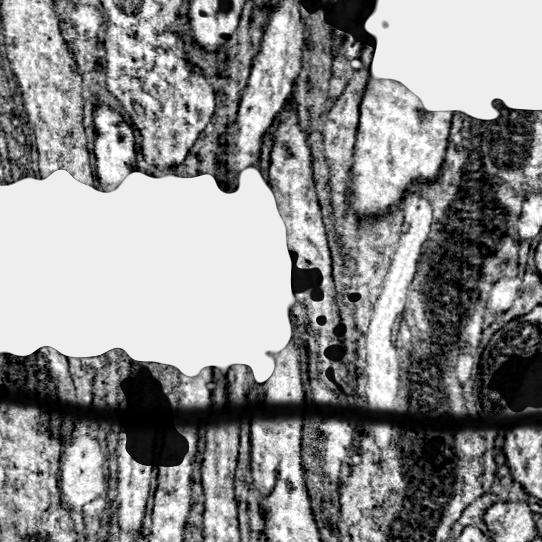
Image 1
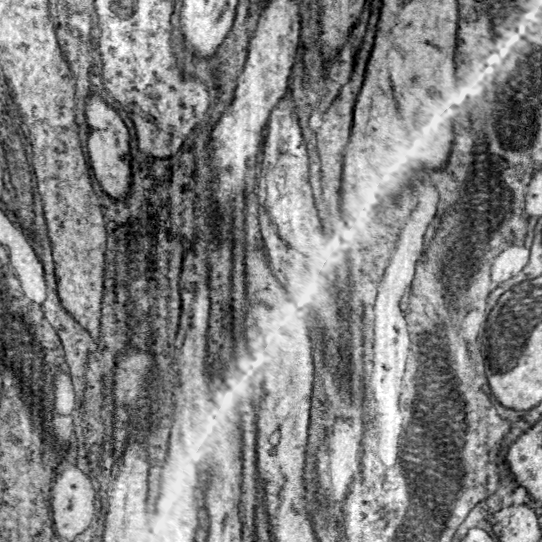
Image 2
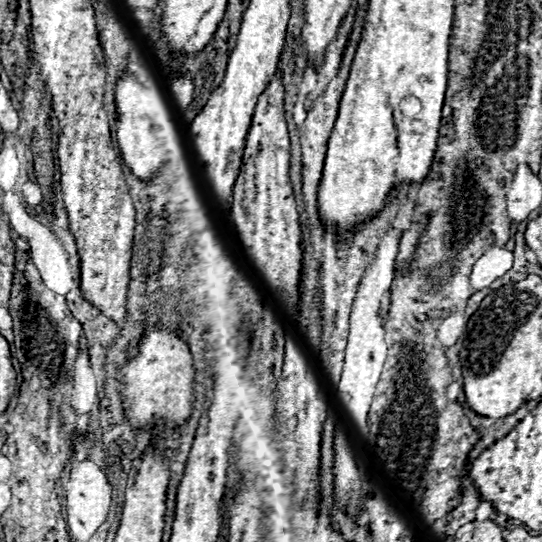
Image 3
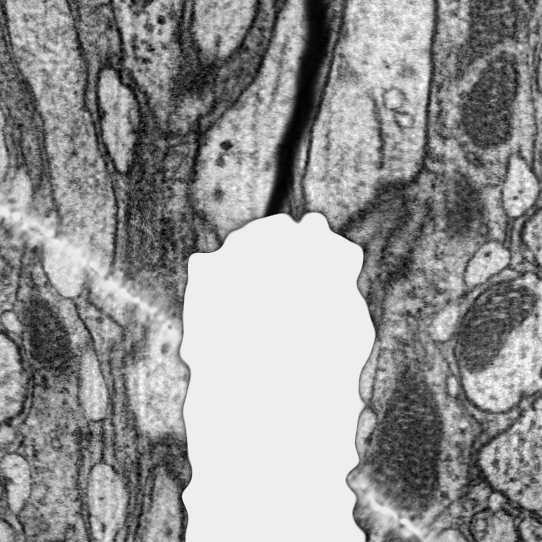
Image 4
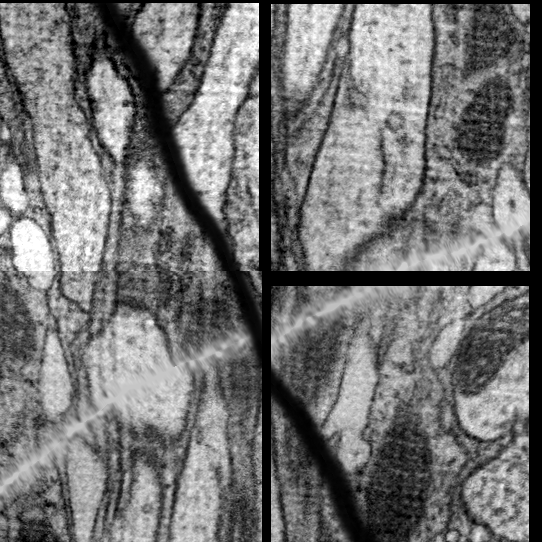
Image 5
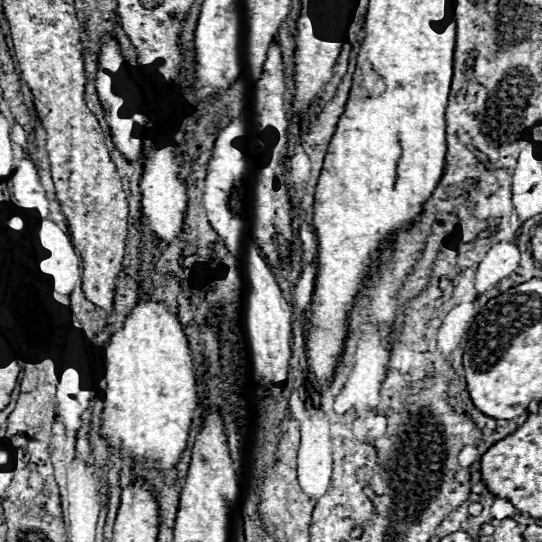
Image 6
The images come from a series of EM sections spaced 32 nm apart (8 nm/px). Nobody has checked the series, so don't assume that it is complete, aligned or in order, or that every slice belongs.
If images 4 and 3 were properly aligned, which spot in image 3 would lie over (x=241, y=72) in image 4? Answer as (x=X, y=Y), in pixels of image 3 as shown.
(x=209, y=73)

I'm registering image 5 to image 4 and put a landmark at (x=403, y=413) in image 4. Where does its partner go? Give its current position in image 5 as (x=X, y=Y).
(x=396, y=443)

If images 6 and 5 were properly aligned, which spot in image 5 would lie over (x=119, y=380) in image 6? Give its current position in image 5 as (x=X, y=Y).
(x=99, y=379)

